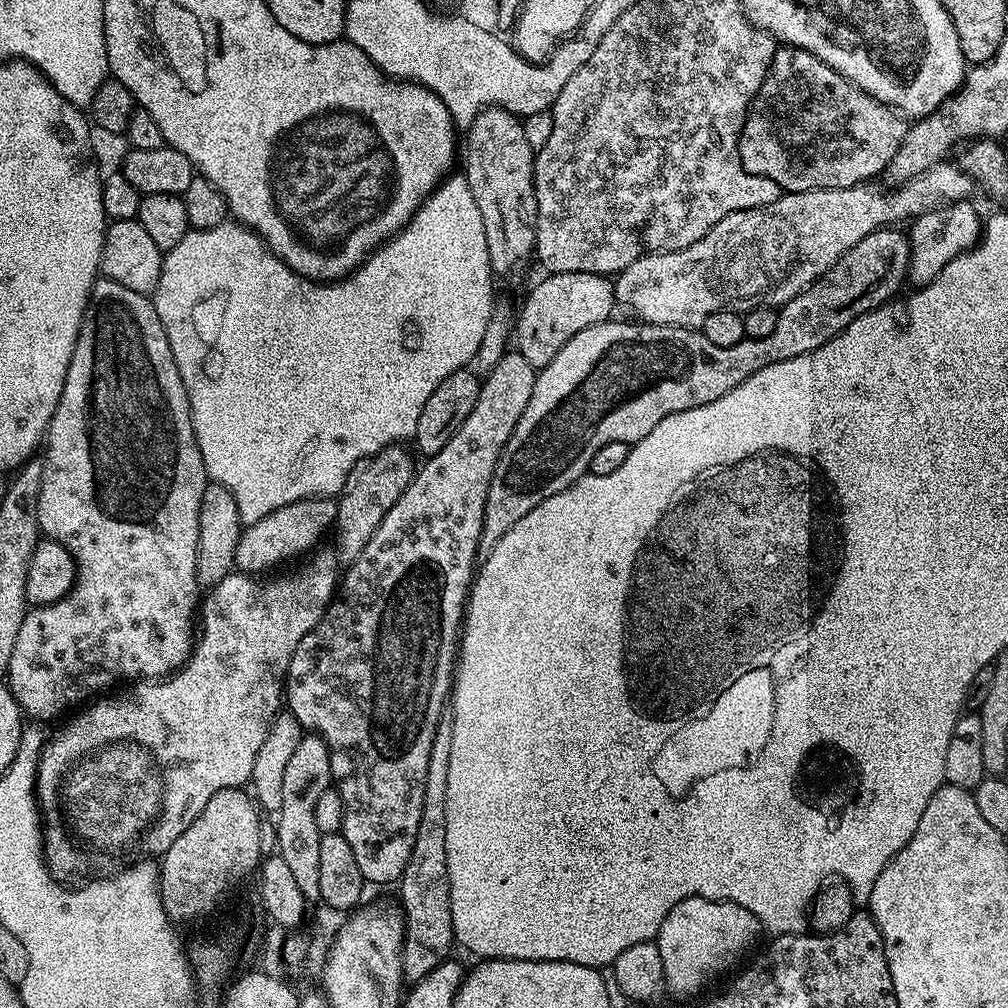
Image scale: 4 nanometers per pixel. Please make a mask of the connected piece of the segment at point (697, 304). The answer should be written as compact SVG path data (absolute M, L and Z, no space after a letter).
M952 162L935 164L917 176L899 185L897 192L887 196L880 188L868 188L867 183L852 188L819 188L805 192L781 194L778 202L765 208L751 208L732 212L710 234L698 238L690 246L673 252L648 252L639 256L630 266L623 268L615 277L616 303L622 309L629 308L637 321L671 328L699 329L710 316L720 312L739 312L760 307L780 308L812 286L819 276L826 274L838 258L842 258L866 234L881 226L891 225L892 220L911 221L913 218L932 212L944 204L953 204L971 197L974 181Z

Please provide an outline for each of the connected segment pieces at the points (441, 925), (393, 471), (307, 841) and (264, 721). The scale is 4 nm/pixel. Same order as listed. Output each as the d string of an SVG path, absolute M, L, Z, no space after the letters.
M447 704L439 715L434 741L431 742L422 816L419 818L414 848L398 881L398 902L404 914L402 968L404 980L410 984L420 981L441 962L449 959L450 950L455 945L453 914L450 913L449 866L446 864L446 787L453 726L453 710Z
M390 444L378 454L358 461L350 470L338 497L334 525L336 552L340 555L341 565L354 563L358 554L366 550L366 542L374 538L374 530L378 530L382 518L390 514L390 506L394 506L394 502L402 498L406 486L410 486L418 464L417 461L412 461L413 453L409 452L400 444Z
M315 734L301 735L298 746L294 749L294 755L290 757L290 762L286 765L285 777L282 778L282 806L274 816L276 820L275 851L282 858L282 862L286 862L290 875L294 877L294 883L298 886L298 890L302 890L304 899L308 902L320 900L318 881L322 879L322 862L318 858L318 846L322 834L318 830L318 818L314 818L314 810L318 806L318 798L322 798L324 791L331 787L333 783L330 754L324 738Z
M304 564L301 568L286 573L285 576L276 575L280 574L257 578L247 572L234 570L229 576L222 578L222 582L207 589L206 595L199 605L198 635L192 645L192 655L181 668L163 678L141 679L139 682L125 687L128 688L125 692L116 690L111 694L104 694L93 699L87 707L73 715L77 716L53 740L51 737L45 743L36 775L36 798L42 813L44 859L48 865L48 871L56 877L57 881L67 881L69 877L66 874L66 868L72 868L72 856L68 856L68 860L64 860L64 839L70 833L75 836L88 836L88 844L104 844L105 858L114 858L114 856L156 858L163 853L164 849L174 846L178 834L182 830L186 830L186 826L190 822L194 822L194 818L198 818L198 814L202 814L206 802L210 802L210 798L214 798L214 794L218 794L218 790L244 788L247 785L247 780L251 778L252 771L256 768L256 759L259 756L261 759L268 742L268 734L272 731L272 725L276 723L278 713L281 711L279 708L282 708L282 697L286 692L286 677L290 658L294 654L298 642L302 642L302 638L306 638L308 631L324 617L324 611L328 609L338 591L338 572L336 576L335 570L327 568L324 564Z

